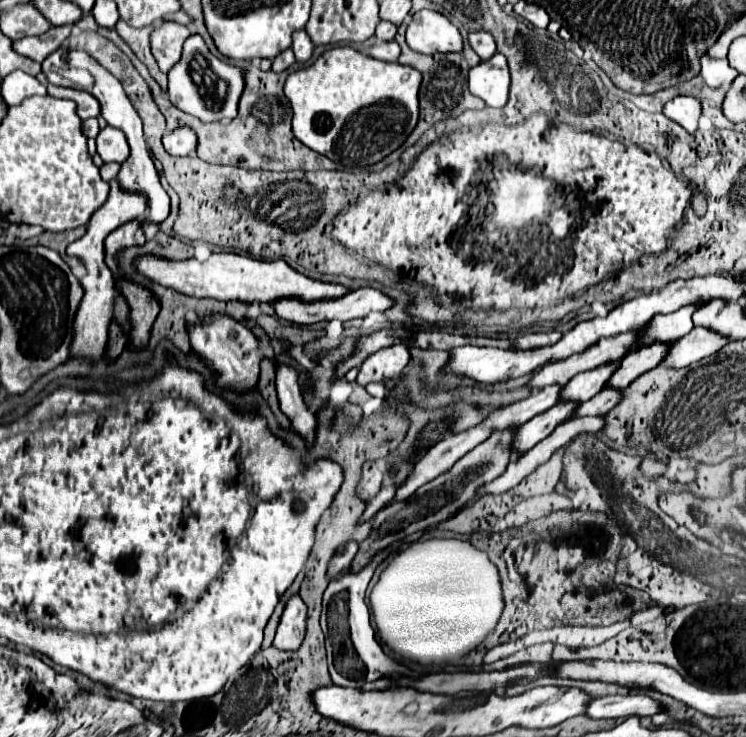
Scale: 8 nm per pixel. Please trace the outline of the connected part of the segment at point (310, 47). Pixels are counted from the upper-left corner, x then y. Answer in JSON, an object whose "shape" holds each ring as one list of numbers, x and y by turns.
{"shape":[[296,30,292,34,294,42,292,42,292,50,294,50,294,56,298,62,306,62,310,60,312,52,314,52,314,42,310,40,310,36,306,34,306,30]]}

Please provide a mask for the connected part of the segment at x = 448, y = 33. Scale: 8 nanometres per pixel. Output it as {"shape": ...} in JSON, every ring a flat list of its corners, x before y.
{"shape":[[418,10,412,16,406,28,406,42,420,54,462,50,462,36,458,28,446,16,434,10]]}

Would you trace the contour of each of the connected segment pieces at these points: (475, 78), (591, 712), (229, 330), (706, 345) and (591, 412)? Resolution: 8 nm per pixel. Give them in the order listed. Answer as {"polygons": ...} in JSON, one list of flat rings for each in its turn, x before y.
{"polygons":[[[494,54,490,60,484,60,478,66,470,68,468,84,470,92,482,98,488,106,502,108,508,102,508,86,510,86,506,58,502,54]],[[628,694,628,696,602,696,590,702,586,716,590,718,620,718,620,716,656,716,666,708,646,696,646,694]],[[216,316,212,324,200,326,192,324,190,326,190,342,192,348,202,356,202,360,218,372,218,386,234,386,238,390,248,390,258,382,258,372,260,372,260,360,272,352,268,346,254,336,242,322,232,320,228,316]],[[694,328,690,334,670,342,670,358,662,362,666,368,684,368,718,352,728,340,706,328]],[[606,388,600,394,596,394,594,398,590,398,588,402,582,402,578,406,578,410,574,410,574,414,570,418,566,418,566,420,570,422,570,420,582,418,582,416,604,416,618,400,620,400,620,390]]]}

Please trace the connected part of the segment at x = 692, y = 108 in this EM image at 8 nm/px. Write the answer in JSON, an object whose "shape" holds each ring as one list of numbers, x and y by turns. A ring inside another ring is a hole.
{"shape":[[676,96,664,104,664,116,672,122,680,124,688,132,694,132,698,128,700,118,700,102,692,96]]}

